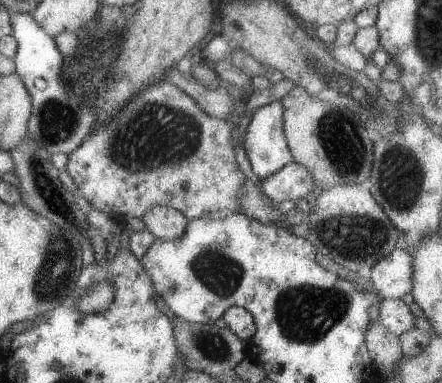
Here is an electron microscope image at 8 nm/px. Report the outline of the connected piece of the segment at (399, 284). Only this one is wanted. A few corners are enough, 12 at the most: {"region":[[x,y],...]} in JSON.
{"region":[[396,248],[366,277],[382,298],[410,293],[411,257]]}

